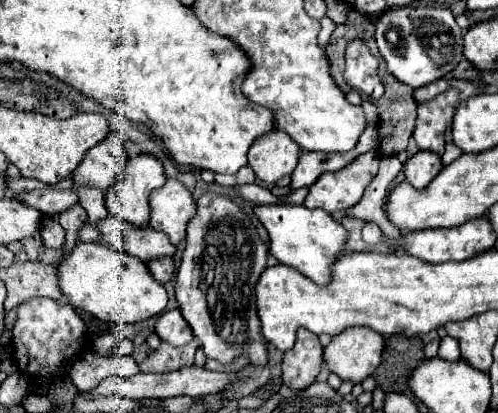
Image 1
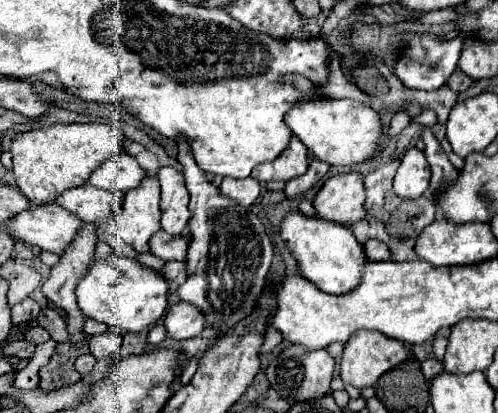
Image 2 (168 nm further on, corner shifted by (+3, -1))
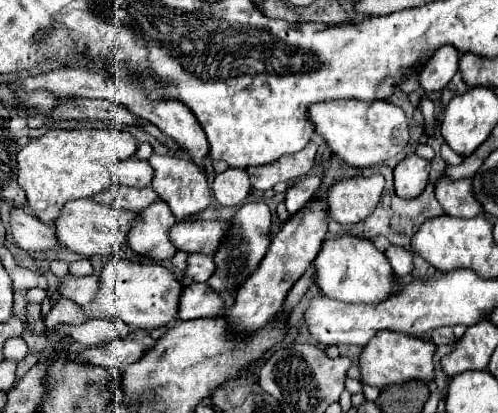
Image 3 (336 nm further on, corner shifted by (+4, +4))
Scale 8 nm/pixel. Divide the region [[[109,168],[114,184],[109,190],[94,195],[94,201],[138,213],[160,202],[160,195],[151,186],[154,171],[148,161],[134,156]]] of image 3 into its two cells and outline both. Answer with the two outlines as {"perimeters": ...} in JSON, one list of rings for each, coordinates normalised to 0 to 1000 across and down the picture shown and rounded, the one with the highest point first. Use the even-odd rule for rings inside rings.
{"perimeters":[[[[267,383],[219,402],[229,446],[285,458],[305,446],[309,414],[297,390]]],[[[227,446],[219,460],[205,462],[205,467],[189,472],[185,479],[189,487],[215,499],[245,501],[277,516],[321,489],[321,472],[315,472],[303,448],[275,458]]]]}

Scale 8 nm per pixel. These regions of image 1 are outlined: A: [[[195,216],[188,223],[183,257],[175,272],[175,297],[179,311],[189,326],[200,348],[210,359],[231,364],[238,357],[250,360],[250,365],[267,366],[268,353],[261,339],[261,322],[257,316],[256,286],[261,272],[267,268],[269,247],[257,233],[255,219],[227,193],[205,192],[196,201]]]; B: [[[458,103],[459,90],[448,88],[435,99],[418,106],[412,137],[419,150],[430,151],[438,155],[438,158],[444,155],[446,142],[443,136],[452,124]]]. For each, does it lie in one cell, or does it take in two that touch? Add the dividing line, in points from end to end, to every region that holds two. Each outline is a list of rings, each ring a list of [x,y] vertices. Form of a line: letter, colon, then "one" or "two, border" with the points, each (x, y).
A: one
B: one

